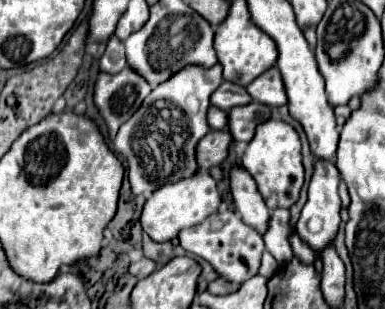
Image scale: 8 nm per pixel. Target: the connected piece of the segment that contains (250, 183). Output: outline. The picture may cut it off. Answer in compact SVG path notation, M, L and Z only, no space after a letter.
M237 164L229 172L229 186L231 186L235 210L241 214L245 224L257 228L259 234L263 234L269 220L269 208L265 206L253 176L245 172L243 166Z

